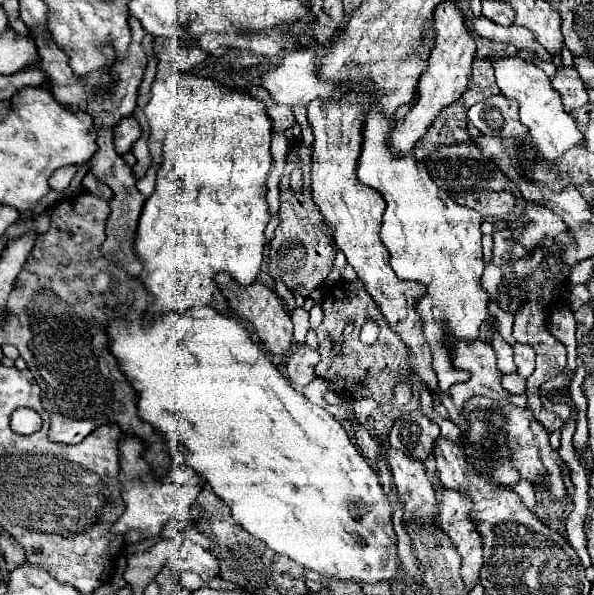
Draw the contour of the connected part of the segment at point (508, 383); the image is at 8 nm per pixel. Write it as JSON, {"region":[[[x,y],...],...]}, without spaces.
{"region":[[[518,373],[505,375],[502,378],[502,386],[512,395],[518,395],[518,390],[526,389],[526,380]]]}

